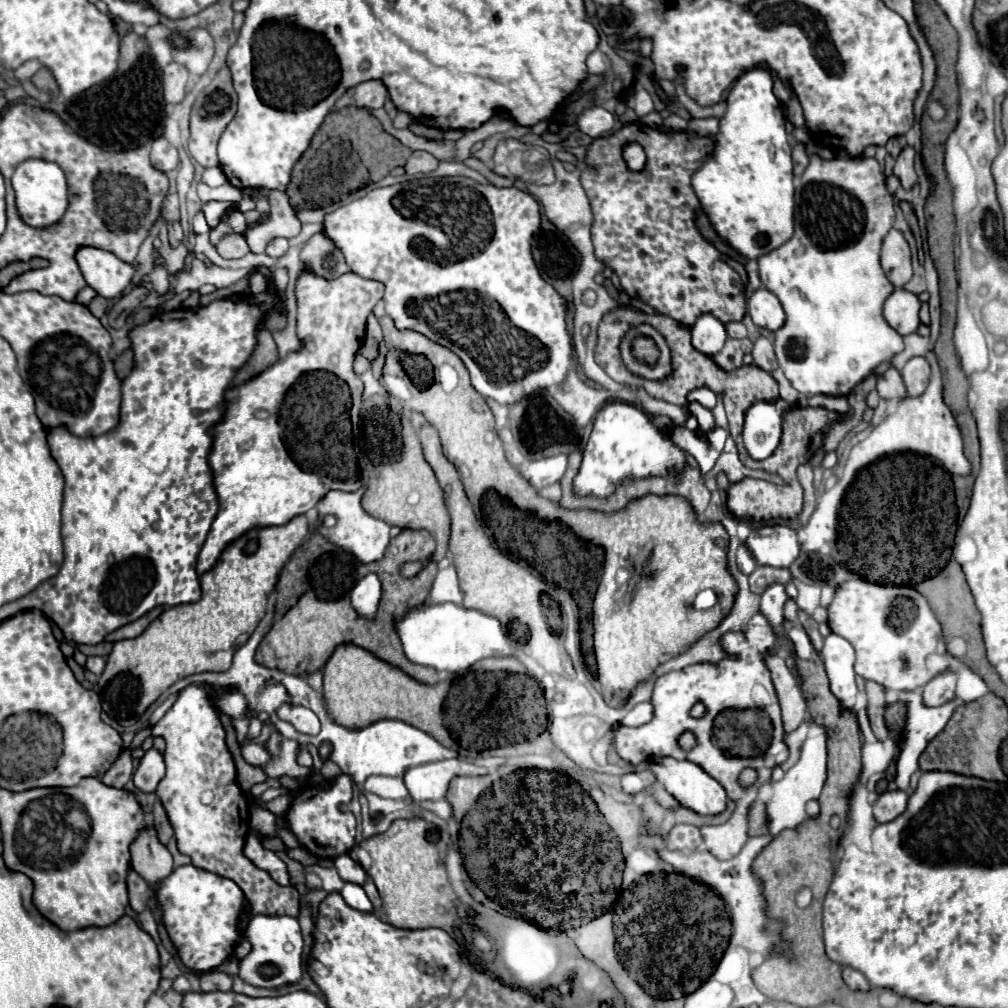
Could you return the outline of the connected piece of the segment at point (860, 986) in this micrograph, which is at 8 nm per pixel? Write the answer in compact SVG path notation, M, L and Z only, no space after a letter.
M844 968L842 970L842 978L852 990L870 990L868 980L864 980L864 976L860 972L856 972L854 968Z

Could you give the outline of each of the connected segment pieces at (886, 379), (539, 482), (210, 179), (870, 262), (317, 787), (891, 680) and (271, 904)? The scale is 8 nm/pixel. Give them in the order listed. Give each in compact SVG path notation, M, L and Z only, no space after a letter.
M890 368L884 376L878 378L878 394L882 400L902 400L906 398L906 386L896 368Z
M556 454L550 458L542 458L532 462L528 468L520 470L524 478L528 478L528 482L536 488L542 490L554 482L560 482L560 478L564 476L568 466L568 454Z
M208 168L208 170L204 170L204 174L202 176L206 176L206 184L208 186L212 186L212 188L216 188L216 186L222 186L222 184L226 184L228 180L226 180L226 176L220 172L220 168Z
M812 156L808 168L804 170L804 174L800 176L798 184L796 184L796 212L794 212L794 236L782 244L780 248L776 248L776 252L770 252L768 256L758 258L758 266L760 266L760 280L762 284L774 292L786 312L786 324L776 330L776 340L774 340L774 348L776 348L776 358L780 368L784 370L786 378L790 380L790 384L802 392L802 394L828 394L828 396L848 396L852 392L854 386L858 386L862 380L866 380L872 370L882 364L888 362L892 356L900 354L904 350L904 342L902 336L890 328L890 324L884 320L882 316L882 306L884 300L894 292L894 286L890 284L890 280L886 278L882 266L880 266L880 246L884 236L888 234L888 230L894 226L894 196L886 190L886 176L880 168L880 164L876 162L876 158L832 158L832 160L822 160L820 156Z
M340 774L334 780L326 784L312 784L306 782L290 802L290 808L286 812L286 822L290 832L298 838L300 846L314 854L316 858L336 858L340 854L346 854L354 848L354 836L356 836L356 818L352 812L342 810L340 806L350 802L352 798L352 776Z
M852 578L836 586L826 610L830 630L844 636L856 650L856 674L864 680L882 684L886 690L922 690L932 676L952 666L952 656L946 650L940 622L926 598L914 588L880 586Z
M188 684L152 728L152 736L166 740L166 776L160 780L156 794L168 812L178 850L190 856L194 866L234 880L246 894L250 908L238 916L238 930L242 934L248 920L256 914L286 914L298 918L300 894L294 886L274 882L268 872L256 868L242 852L250 832L250 804L236 784L236 766L226 746L226 732L216 706L218 698L210 696L214 692L218 692L218 688L210 684Z

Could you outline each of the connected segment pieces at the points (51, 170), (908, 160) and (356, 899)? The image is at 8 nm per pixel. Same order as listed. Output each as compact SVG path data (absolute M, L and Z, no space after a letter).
M24 160L16 170L14 170L14 192L16 192L16 206L20 212L20 218L26 224L32 224L34 228L38 226L48 226L56 224L60 216L64 216L68 208L68 192L66 192L66 176L62 168L54 162L46 160Z
M906 146L898 158L896 158L896 166L894 166L894 174L900 178L902 186L908 190L916 184L918 176L914 172L914 148L912 146Z
M344 884L344 888L340 890L340 894L342 894L342 898L346 900L348 906L352 906L356 910L364 910L364 912L372 910L372 902L368 900L368 896L362 890L360 884Z

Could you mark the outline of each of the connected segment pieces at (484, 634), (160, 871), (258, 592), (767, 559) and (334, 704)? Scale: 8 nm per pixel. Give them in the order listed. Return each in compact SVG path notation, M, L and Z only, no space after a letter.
M424 604L414 608L402 622L398 622L398 634L404 646L404 654L410 662L448 674L462 674L474 662L484 658L516 656L516 650L508 644L506 634L502 632L502 626L496 618L458 604Z
M146 826L138 832L136 840L130 844L132 868L150 884L172 874L174 864L168 848L158 840L154 826Z
M306 516L284 526L254 528L234 540L216 566L200 578L202 600L168 608L138 638L116 642L98 680L104 712L122 726L138 722L148 706L174 682L198 672L224 672L242 638L250 638L266 614L268 594L292 552L308 534Z
M762 526L744 540L758 564L788 568L800 554L796 530L790 526Z
M348 644L336 648L324 666L324 704L330 718L344 728L360 730L378 720L394 718L424 730L424 708L412 712L412 696L416 696L416 704L420 704L420 700L424 700L424 684L358 646Z

